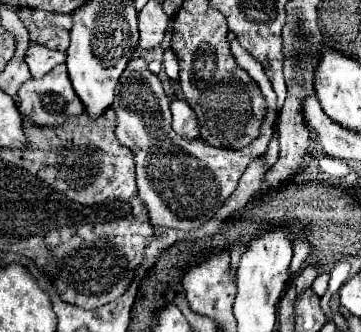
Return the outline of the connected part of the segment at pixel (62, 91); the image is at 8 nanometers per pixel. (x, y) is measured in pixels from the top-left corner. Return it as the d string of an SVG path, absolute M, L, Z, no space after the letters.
M64 64L56 66L40 80L24 82L18 96L20 96L20 114L30 118L38 126L58 126L60 122L66 122L70 116L78 116L84 112L80 98L76 98L76 92L72 90Z

